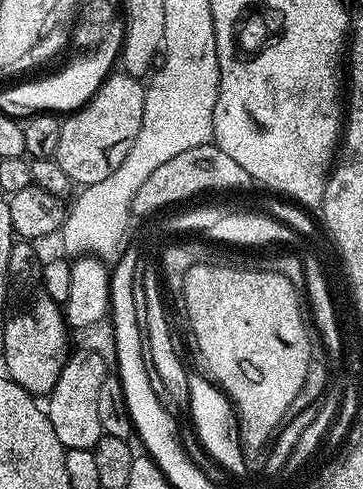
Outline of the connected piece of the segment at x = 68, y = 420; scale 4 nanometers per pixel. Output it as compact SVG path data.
M79 350L68 353L67 361L61 368L57 382L45 398L45 409L49 424L53 424L53 432L57 432L57 440L61 440L63 449L73 448L94 450L105 437L101 428L101 412L97 403L101 401L101 388L109 377L107 362L95 350Z

